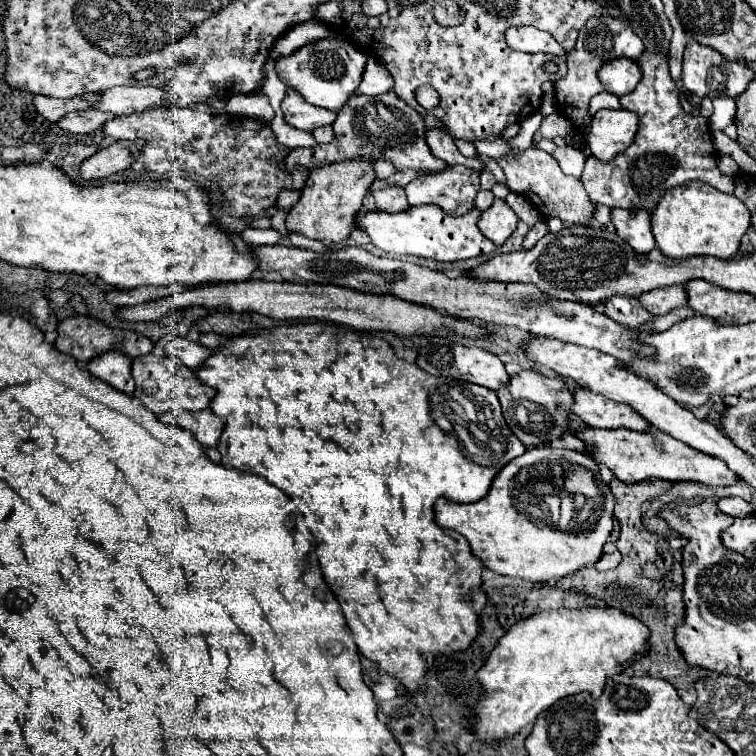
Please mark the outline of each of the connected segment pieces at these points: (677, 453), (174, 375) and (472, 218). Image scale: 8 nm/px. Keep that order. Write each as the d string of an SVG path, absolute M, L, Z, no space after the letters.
M579 429L575 437L583 441L585 453L595 459L597 465L605 465L613 471L613 475L623 483L637 483L645 479L663 479L671 483L679 481L697 481L705 485L733 485L737 475L731 473L725 461L717 457L709 457L683 441L673 439L661 431L629 431L629 429Z
M145 355L145 357L135 357L131 361L133 369L133 379L135 379L135 397L143 401L147 409L151 409L157 417L165 411L173 413L183 413L183 411L199 411L209 407L209 401L215 397L215 391L207 385L203 385L197 377L195 371L179 363L177 359L169 355Z
M419 205L409 207L401 213L385 213L385 211L365 211L357 215L355 227L365 231L375 247L381 251L391 253L393 257L427 257L435 261L461 261L477 255L493 253L497 247L493 241L483 237L483 233L477 227L481 211L473 209L461 217L451 217L445 211L441 211L437 205Z

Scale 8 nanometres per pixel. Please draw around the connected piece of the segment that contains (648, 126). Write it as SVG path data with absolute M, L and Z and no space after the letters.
M643 53L637 59L643 79L639 85L621 97L621 105L639 115L639 131L629 149L619 153L613 161L599 161L593 155L585 161L583 187L589 197L607 207L645 209L651 213L657 201L685 181L705 181L723 193L733 193L733 177L717 169L717 151L711 141L709 121L701 115L685 113L679 103L679 87L669 75L667 57L661 53Z

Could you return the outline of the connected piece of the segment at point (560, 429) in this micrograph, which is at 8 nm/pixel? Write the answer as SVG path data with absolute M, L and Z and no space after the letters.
M521 371L509 377L509 385L497 391L499 403L503 407L503 417L511 431L525 445L545 445L553 441L553 437L561 437L567 431L569 411L573 405L573 395L567 389L565 381L557 375L545 377L539 371Z

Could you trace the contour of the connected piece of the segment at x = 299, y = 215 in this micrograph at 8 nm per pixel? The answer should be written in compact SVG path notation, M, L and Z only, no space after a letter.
M357 157L343 163L331 163L325 167L309 169L307 183L301 191L299 201L287 215L287 229L297 231L309 239L317 239L323 243L341 243L355 229L355 215L361 211L361 201L369 193L375 181L375 161L367 157Z

